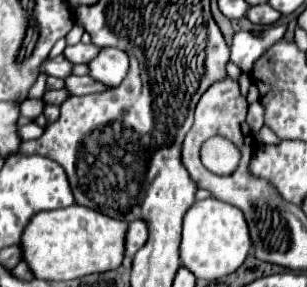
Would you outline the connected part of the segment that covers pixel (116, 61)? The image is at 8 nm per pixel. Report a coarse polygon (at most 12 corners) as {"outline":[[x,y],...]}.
{"outline":[[101,48],[87,62],[89,76],[115,88],[129,58],[119,48]]}

